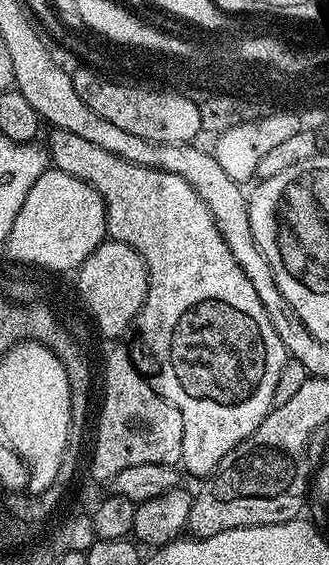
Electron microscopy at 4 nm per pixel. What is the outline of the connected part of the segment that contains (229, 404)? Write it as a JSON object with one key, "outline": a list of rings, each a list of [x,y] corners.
{"outline":[[[59,127],[53,128],[49,133],[51,134],[50,147],[48,146],[49,162],[57,170],[75,175],[90,187],[97,189],[98,196],[101,197],[102,203],[106,207],[106,230],[109,238],[115,243],[127,243],[146,262],[148,276],[146,300],[142,302],[142,310],[138,312],[136,328],[138,327],[138,335],[142,338],[142,347],[150,359],[141,360],[139,358],[136,366],[138,372],[148,381],[148,385],[152,385],[154,392],[165,397],[178,410],[184,421],[181,470],[185,474],[187,471],[190,475],[198,475],[197,477],[213,475],[222,466],[224,457],[228,457],[228,453],[232,453],[232,449],[236,449],[236,445],[240,445],[240,441],[244,441],[257,429],[260,421],[264,421],[264,417],[274,406],[276,380],[279,379],[280,369],[284,369],[288,358],[284,345],[280,341],[276,329],[272,329],[272,321],[268,317],[264,305],[260,303],[260,297],[256,295],[256,289],[252,287],[252,281],[248,281],[248,277],[244,275],[244,269],[240,269],[240,265],[236,263],[236,257],[232,257],[232,249],[228,249],[208,205],[196,193],[196,189],[192,185],[188,185],[188,181],[184,181],[184,177],[180,177],[176,173],[158,171],[154,167],[141,167],[135,163],[129,163],[112,153],[105,152],[104,149],[100,149],[96,145],[92,145],[92,141],[84,141],[84,137],[80,137],[76,133],[68,133]]]}

